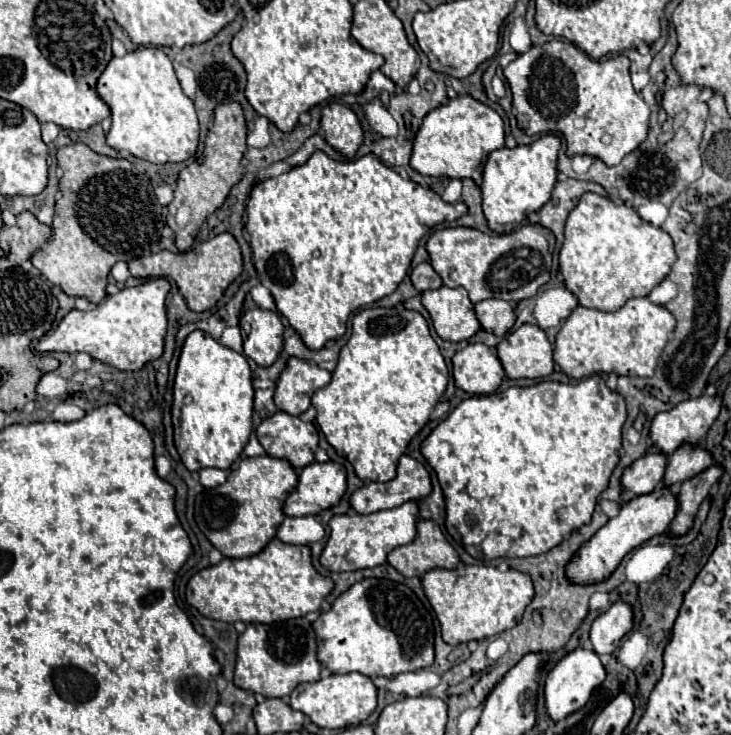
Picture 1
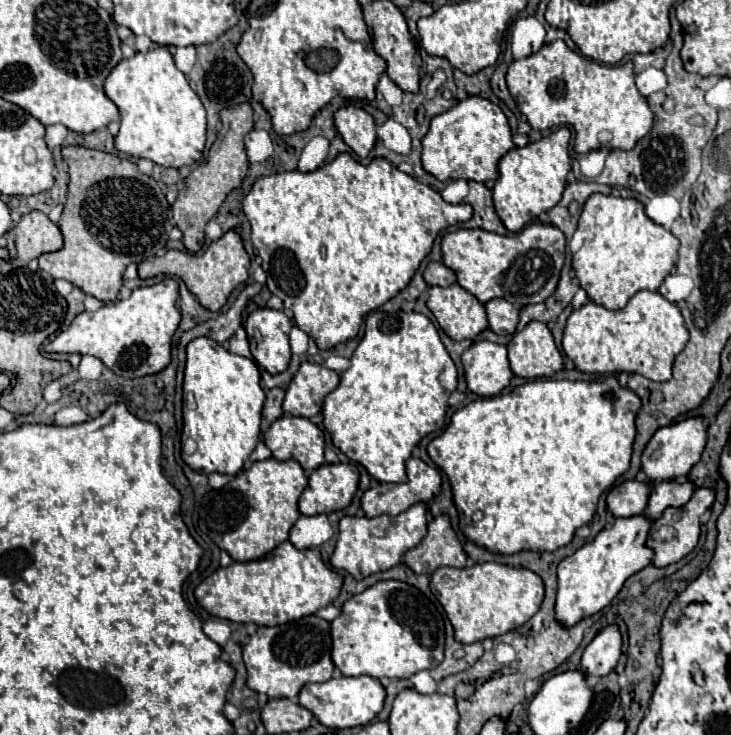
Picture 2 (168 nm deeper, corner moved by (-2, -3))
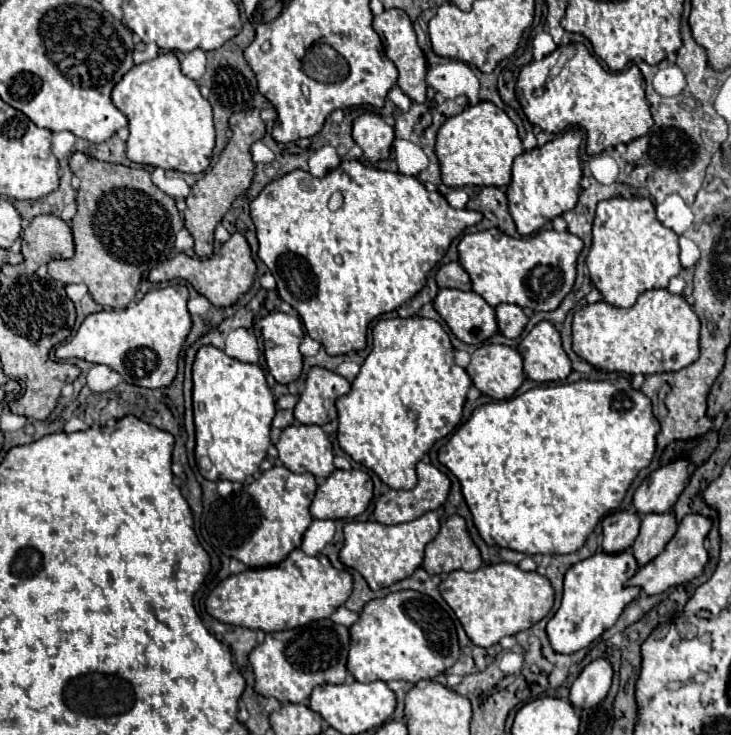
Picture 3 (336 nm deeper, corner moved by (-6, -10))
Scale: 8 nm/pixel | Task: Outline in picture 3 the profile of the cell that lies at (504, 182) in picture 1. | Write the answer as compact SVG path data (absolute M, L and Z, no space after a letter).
M574 126L566 130L552 142L538 146L530 152L520 154L512 166L512 182L508 188L508 206L510 214L516 222L516 228L522 236L534 234L542 226L546 226L552 218L572 210L578 202L578 194L582 190L582 168L580 168L580 144L582 144L582 130Z

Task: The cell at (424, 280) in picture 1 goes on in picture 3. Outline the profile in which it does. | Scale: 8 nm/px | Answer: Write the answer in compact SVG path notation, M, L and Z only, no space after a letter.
M450 262L438 268L436 282L440 288L458 288L458 290L472 290L472 282L468 272L460 266L460 262Z

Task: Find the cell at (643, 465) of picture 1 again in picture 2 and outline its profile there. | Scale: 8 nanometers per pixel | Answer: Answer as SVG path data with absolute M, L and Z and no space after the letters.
M630 479L624 481L622 485L614 487L608 493L608 509L614 513L614 517L632 517L638 515L646 509L648 497L652 491L650 481L638 481Z

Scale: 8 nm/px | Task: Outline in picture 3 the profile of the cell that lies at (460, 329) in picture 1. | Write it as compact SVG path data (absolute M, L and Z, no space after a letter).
M444 288L438 292L434 308L448 328L466 344L480 346L498 332L496 310L476 292Z

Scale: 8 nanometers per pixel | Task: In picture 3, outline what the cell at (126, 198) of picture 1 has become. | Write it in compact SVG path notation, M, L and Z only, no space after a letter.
M82 152L72 154L70 168L80 178L78 212L70 224L76 254L70 260L48 262L48 274L62 284L86 284L92 298L102 306L126 308L142 274L162 258L172 256L174 238L184 222L174 200L154 186L146 168L100 162Z

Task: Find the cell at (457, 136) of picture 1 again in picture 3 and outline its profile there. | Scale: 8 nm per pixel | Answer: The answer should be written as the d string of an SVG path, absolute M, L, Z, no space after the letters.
M492 102L468 106L464 112L448 118L438 130L436 156L442 168L442 182L452 188L460 186L506 186L512 180L512 162L524 152L516 124Z

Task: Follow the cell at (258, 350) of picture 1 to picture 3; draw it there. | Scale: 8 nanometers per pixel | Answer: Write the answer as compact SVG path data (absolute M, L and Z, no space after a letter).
M272 312L258 322L264 336L264 358L268 372L278 384L294 382L302 372L302 354L298 350L304 330L298 316Z

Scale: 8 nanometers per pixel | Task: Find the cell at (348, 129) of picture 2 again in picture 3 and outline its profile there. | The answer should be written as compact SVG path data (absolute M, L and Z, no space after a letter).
M362 114L354 120L354 142L364 150L364 158L374 164L390 156L396 138L394 128L380 114Z

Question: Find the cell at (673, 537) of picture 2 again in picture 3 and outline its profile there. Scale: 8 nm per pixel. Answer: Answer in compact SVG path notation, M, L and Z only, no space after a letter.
M688 514L682 518L676 534L672 536L672 540L666 544L664 552L658 554L652 562L648 562L648 566L640 568L628 582L626 586L638 586L646 596L654 596L654 594L662 594L672 586L690 582L694 578L698 578L704 572L704 566L708 562L708 552L704 548L704 538L710 530L712 522L700 514Z

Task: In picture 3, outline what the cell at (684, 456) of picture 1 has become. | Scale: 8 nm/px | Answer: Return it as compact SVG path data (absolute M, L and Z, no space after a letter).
M672 512L668 514L648 514L640 522L640 534L632 546L632 556L636 558L638 566L646 566L654 560L664 546L670 542L672 534L676 532L678 524Z

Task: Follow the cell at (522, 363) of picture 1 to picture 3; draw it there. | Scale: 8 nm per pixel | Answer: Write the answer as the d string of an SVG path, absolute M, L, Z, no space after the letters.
M550 322L536 324L518 344L524 358L524 372L536 382L564 382L572 372L572 362L562 348L560 332Z

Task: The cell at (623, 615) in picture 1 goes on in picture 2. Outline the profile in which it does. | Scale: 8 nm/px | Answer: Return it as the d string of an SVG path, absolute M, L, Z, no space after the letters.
M608 625L604 627L584 649L582 655L582 671L588 675L608 675L622 653L622 635L618 625Z

